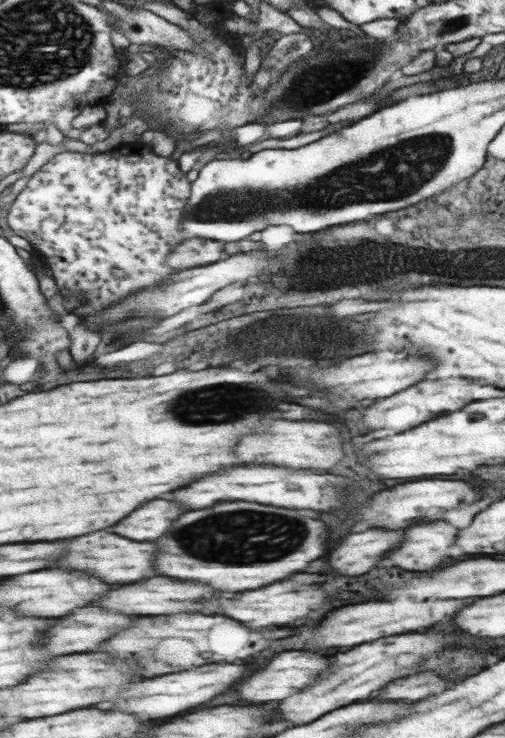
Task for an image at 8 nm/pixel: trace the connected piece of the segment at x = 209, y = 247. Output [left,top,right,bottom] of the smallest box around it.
[178,237,222,268]

